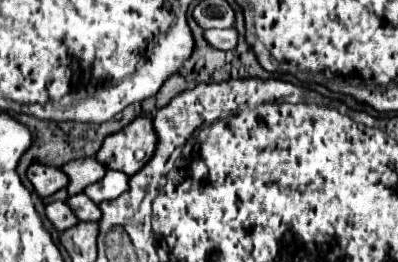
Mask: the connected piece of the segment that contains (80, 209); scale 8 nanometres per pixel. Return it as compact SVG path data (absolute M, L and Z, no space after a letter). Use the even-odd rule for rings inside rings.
M86 194L68 196L68 206L72 206L72 212L78 220L100 220L102 216L100 208Z

